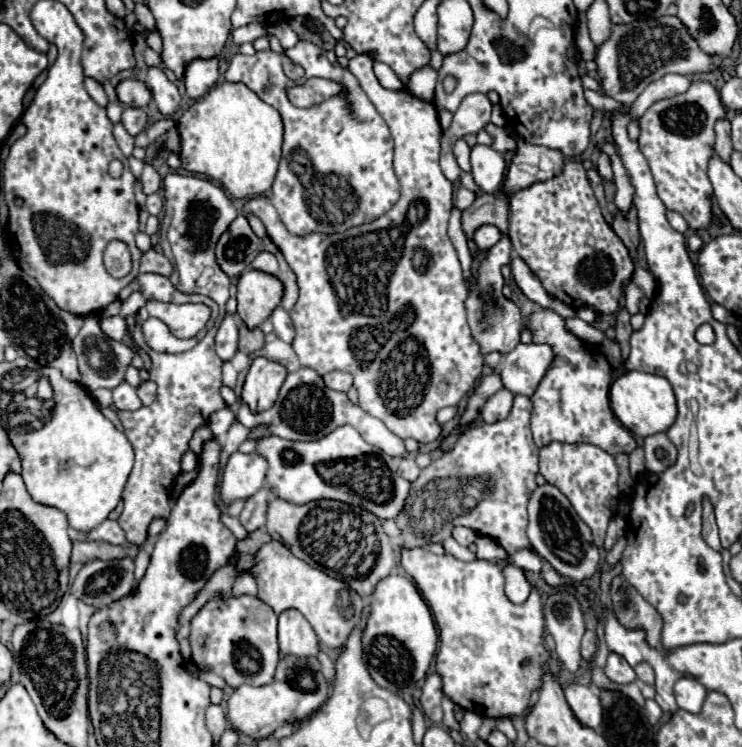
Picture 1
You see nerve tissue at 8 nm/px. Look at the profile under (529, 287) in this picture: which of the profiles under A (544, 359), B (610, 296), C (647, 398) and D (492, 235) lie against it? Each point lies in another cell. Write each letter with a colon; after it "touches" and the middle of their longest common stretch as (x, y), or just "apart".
A: apart
B: touches (542, 283)
C: apart
D: apart

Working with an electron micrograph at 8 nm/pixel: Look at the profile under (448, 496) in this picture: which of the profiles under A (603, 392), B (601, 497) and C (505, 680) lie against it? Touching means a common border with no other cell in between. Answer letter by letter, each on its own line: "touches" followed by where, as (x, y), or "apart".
A: touches (529, 424)
B: touches (538, 460)
C: touches (414, 547)

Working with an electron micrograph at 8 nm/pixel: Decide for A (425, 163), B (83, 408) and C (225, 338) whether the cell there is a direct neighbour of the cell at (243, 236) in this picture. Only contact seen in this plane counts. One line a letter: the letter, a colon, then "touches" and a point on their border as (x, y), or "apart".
A: touches (271, 241)
B: apart
C: apart

